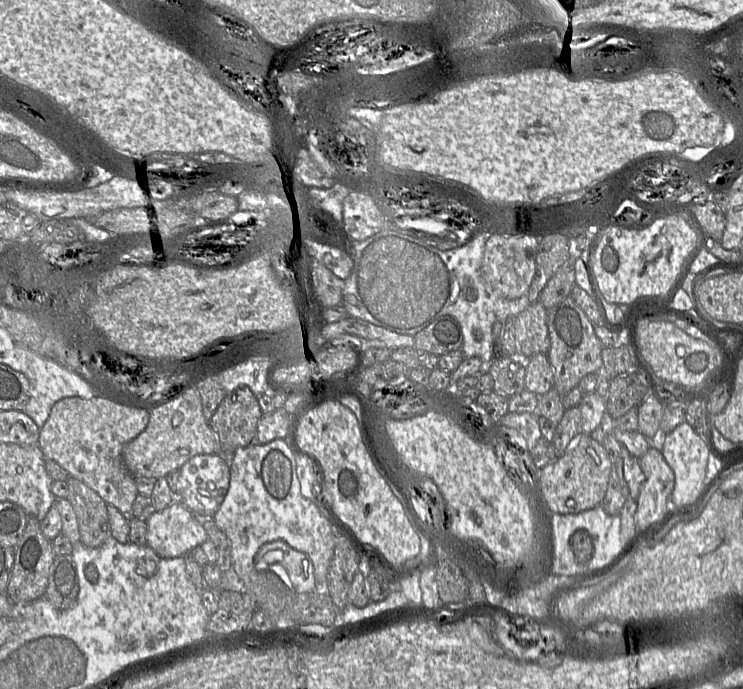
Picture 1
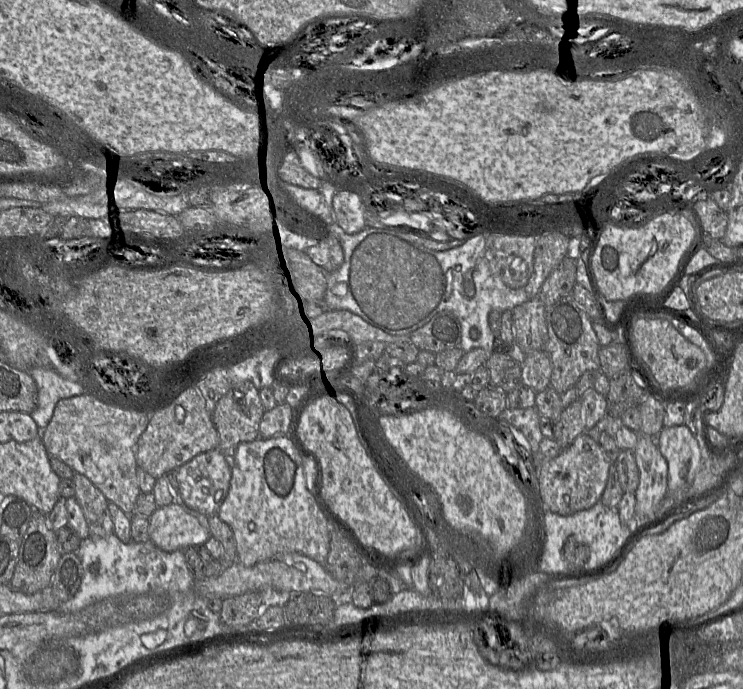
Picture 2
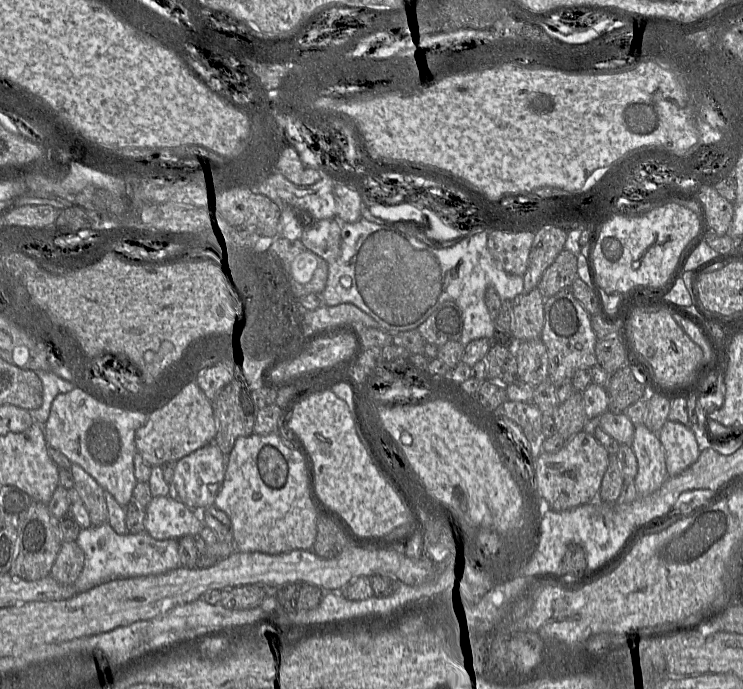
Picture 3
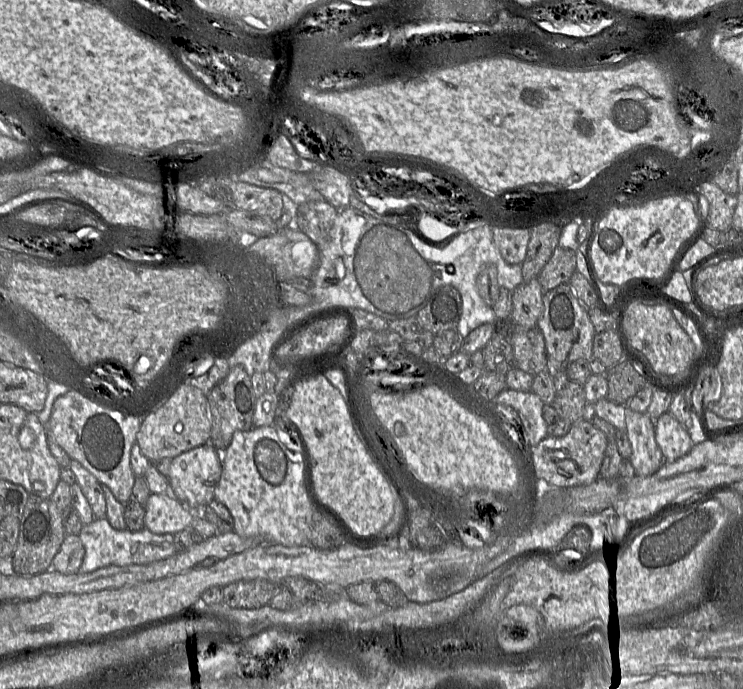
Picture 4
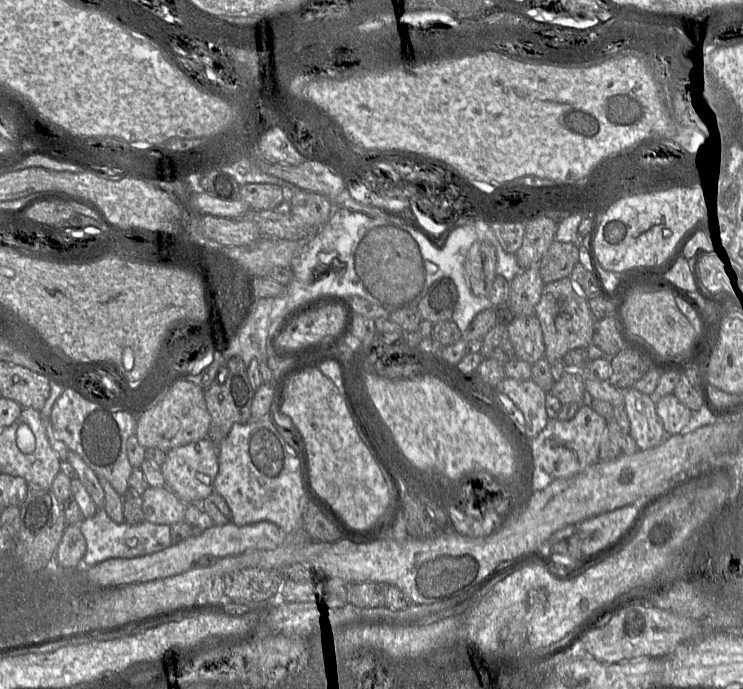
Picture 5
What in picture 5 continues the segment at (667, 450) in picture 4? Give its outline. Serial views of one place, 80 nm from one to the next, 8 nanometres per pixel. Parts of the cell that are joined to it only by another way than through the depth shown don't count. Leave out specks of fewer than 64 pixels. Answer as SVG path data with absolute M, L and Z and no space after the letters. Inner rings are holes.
M673 394L665 395L655 406L665 437L686 431L692 412L681 404Z

